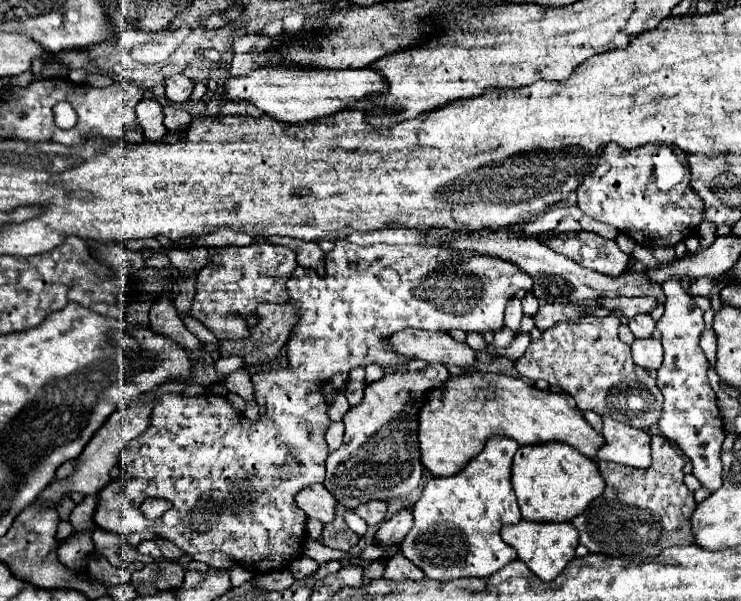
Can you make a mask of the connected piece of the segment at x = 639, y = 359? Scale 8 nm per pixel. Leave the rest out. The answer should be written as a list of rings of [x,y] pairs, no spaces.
[[[636,339],[632,343],[632,359],[638,367],[650,371],[662,365],[662,345],[658,339]]]

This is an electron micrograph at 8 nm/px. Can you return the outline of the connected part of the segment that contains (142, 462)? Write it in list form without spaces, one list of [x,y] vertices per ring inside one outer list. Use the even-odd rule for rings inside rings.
[[[338,239],[334,251],[330,251],[326,255],[326,271],[324,275],[318,275],[314,269],[304,269],[304,267],[296,267],[290,275],[290,279],[286,281],[288,287],[288,301],[292,305],[296,305],[298,311],[298,323],[292,327],[292,339],[287,342],[287,359],[289,368],[278,369],[278,371],[268,371],[268,373],[256,373],[251,377],[254,387],[254,399],[260,406],[260,421],[250,421],[244,415],[236,413],[236,409],[220,395],[198,395],[198,397],[180,397],[176,393],[168,393],[164,395],[158,405],[152,409],[152,421],[148,425],[148,429],[144,433],[140,433],[136,439],[128,441],[122,449],[120,455],[120,465],[122,465],[122,475],[118,479],[114,479],[112,483],[108,483],[100,493],[98,493],[98,505],[96,505],[96,513],[94,513],[94,523],[104,529],[104,531],[112,531],[118,533],[120,537],[126,539],[126,543],[130,543],[132,547],[138,547],[140,541],[148,541],[148,539],[168,539],[172,541],[178,549],[182,549],[186,555],[196,555],[200,551],[224,551],[228,553],[236,563],[240,563],[246,569],[252,569],[256,573],[268,573],[272,569],[280,569],[290,565],[292,559],[296,559],[298,555],[302,555],[304,549],[304,531],[306,531],[306,517],[304,511],[300,511],[300,507],[294,501],[294,495],[312,485],[312,483],[322,483],[324,481],[324,461],[328,457],[328,447],[324,441],[324,429],[328,429],[330,425],[330,417],[326,415],[326,407],[328,401],[324,399],[322,393],[322,385],[324,379],[330,379],[334,373],[348,373],[350,369],[366,363],[376,363],[380,367],[396,367],[402,363],[408,363],[410,359],[396,353],[390,343],[388,337],[402,331],[402,329],[428,329],[428,331],[452,331],[452,329],[464,329],[464,331],[500,331],[504,327],[504,309],[506,303],[514,297],[516,291],[520,289],[532,289],[532,281],[526,273],[520,273],[520,269],[516,269],[516,265],[508,263],[508,261],[492,261],[492,257],[476,257],[476,253],[448,253],[448,249],[438,249],[438,247],[428,247],[428,245],[370,245],[370,247],[360,247],[360,245],[352,245],[348,239]],[[246,485],[266,485],[266,491],[258,491],[254,495],[246,493]],[[148,497],[160,497],[172,503],[172,509],[168,509],[162,517],[158,519],[146,519],[144,513],[140,511],[140,501],[146,501]]]

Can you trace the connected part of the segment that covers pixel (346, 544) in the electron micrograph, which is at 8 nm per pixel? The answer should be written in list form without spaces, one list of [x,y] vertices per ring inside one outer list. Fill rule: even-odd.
[[[336,509],[336,519],[324,527],[318,541],[326,547],[348,551],[350,547],[354,547],[360,541],[360,537],[344,523],[344,511]]]

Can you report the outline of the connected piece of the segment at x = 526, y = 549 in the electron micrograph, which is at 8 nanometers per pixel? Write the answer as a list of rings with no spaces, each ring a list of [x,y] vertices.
[[[522,519],[518,525],[506,525],[502,529],[502,539],[512,545],[518,559],[542,581],[554,581],[574,559],[578,547],[576,529],[572,529],[572,523],[532,523]]]

